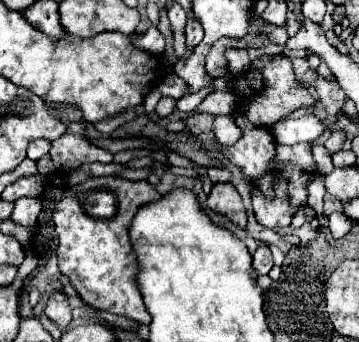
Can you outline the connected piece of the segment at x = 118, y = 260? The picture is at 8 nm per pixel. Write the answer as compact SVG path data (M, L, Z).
M114 178L114 194L120 198L118 214L110 220L96 220L84 212L76 198L64 198L58 202L52 216L58 234L58 266L64 276L68 276L76 292L96 310L106 310L112 314L126 316L134 322L148 324L150 314L142 302L138 286L134 282L136 258L128 240L128 228L136 210L152 200L158 200L158 192L146 180L126 180Z

